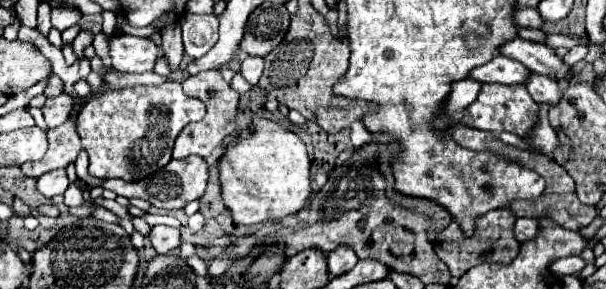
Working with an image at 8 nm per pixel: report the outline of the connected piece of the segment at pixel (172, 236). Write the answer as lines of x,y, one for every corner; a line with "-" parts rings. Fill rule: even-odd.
155,225
151,229
149,241
151,241
151,245
155,247
157,253
165,255
165,253
169,253
169,251
179,247
179,229
165,227
165,225

